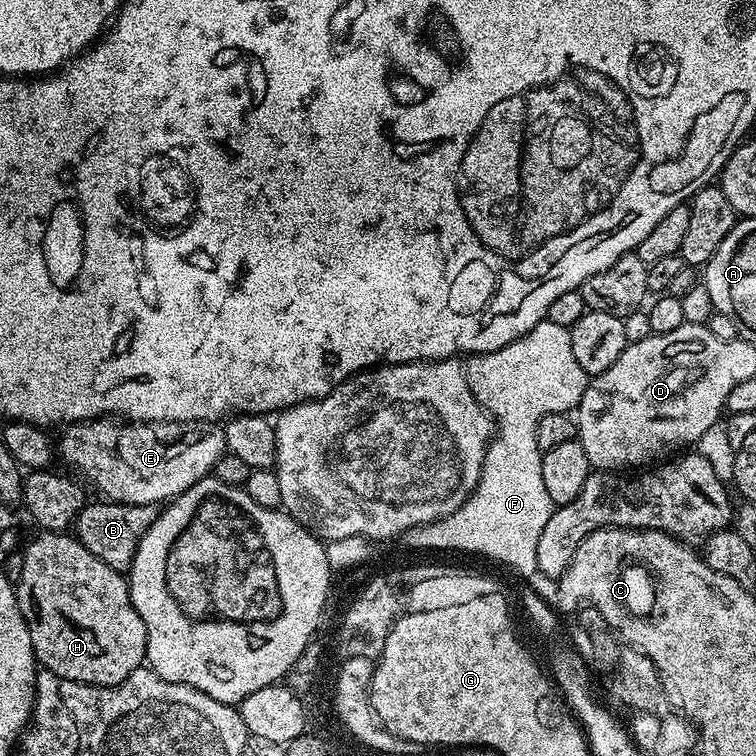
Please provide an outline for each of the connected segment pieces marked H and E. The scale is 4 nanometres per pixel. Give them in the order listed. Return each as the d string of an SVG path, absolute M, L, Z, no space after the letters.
M43 530L35 534L29 544L27 541L23 545L22 578L15 581L14 587L16 605L30 630L30 642L39 667L79 684L104 687L121 684L147 659L146 626L134 610L125 575L102 562L102 558L94 558L75 535Z
M101 418L98 420L81 420L78 424L67 425L63 429L64 432L58 436L58 456L65 460L72 468L77 468L98 491L101 492L101 497L107 498L109 501L117 504L154 504L157 506L163 505L165 502L171 502L176 497L181 496L186 490L190 490L190 486L194 486L194 482L205 480L207 476L213 475L218 458L222 458L226 454L224 446L224 429L220 426L205 427L203 423L197 422L194 424L142 424L139 422L117 422L112 418Z

